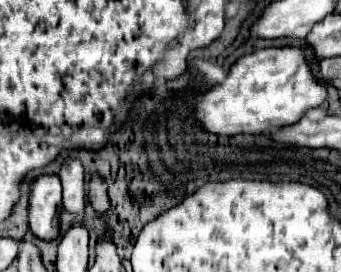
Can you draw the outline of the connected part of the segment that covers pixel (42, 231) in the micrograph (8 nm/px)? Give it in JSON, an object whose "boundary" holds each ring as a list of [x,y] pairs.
{"boundary":[[[41,175],[31,187],[29,227],[41,241],[55,241],[59,233],[61,215],[61,181],[57,175]]]}

